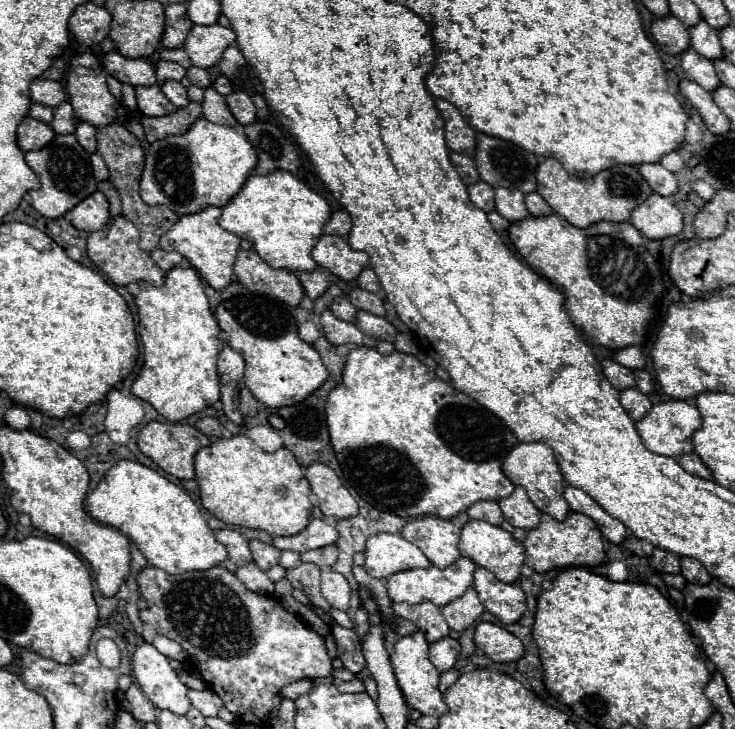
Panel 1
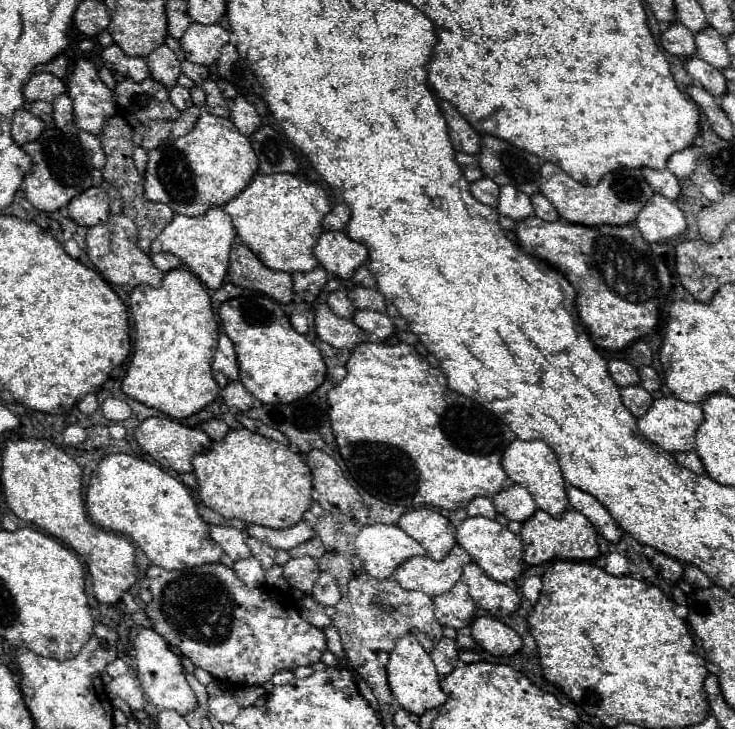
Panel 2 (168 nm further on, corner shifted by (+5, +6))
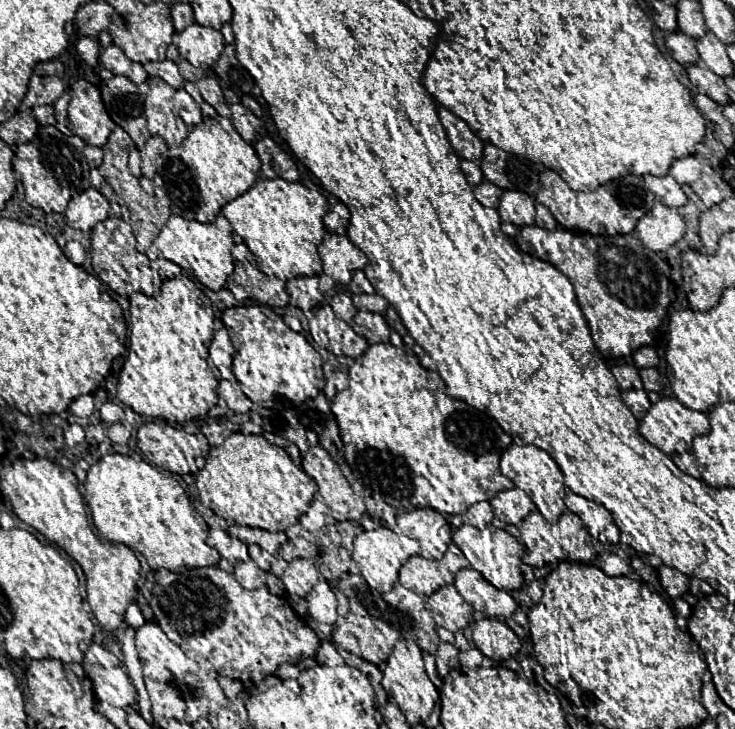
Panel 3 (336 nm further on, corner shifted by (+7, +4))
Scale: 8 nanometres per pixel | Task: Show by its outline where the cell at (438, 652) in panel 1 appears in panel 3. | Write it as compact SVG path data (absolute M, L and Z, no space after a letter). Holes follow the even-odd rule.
M439 643L439 649L437 649L437 675L439 675L441 679L447 677L449 671L453 671L453 669L459 667L457 653L459 653L459 649L457 649L455 645Z

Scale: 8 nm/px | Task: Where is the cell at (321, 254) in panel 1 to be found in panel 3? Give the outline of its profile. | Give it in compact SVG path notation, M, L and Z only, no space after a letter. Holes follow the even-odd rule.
M329 235L319 245L319 257L323 261L323 273L344 285L350 283L357 269L363 269L369 263L367 257L343 235Z

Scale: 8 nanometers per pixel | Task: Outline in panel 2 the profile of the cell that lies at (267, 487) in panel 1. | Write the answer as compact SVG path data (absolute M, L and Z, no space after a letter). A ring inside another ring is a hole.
M245 427L231 429L209 451L197 453L191 463L199 481L201 503L225 519L237 517L247 523L285 529L297 525L313 503L311 471L305 461L287 445Z

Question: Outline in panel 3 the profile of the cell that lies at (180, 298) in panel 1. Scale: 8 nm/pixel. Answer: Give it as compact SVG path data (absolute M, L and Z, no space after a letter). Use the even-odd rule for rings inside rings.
M179 277L163 281L161 293L157 297L149 297L145 293L131 293L129 305L129 353L118 375L117 399L139 415L165 419L173 424L204 419L219 399L217 381L211 377L207 367L207 345L215 333L215 315L209 297L201 289L197 289L191 279Z

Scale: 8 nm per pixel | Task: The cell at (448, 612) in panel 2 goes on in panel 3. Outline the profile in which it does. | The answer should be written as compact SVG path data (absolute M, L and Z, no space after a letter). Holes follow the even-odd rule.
M443 585L427 601L435 613L435 623L447 631L457 633L469 625L473 609L463 601L455 585Z

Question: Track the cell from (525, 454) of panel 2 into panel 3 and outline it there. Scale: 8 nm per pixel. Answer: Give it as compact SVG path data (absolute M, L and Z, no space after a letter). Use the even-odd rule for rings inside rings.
M509 445L501 455L501 473L519 489L523 489L531 501L535 503L537 511L543 515L547 523L557 523L559 517L567 511L565 507L565 485L563 473L557 463L539 447L533 445Z

